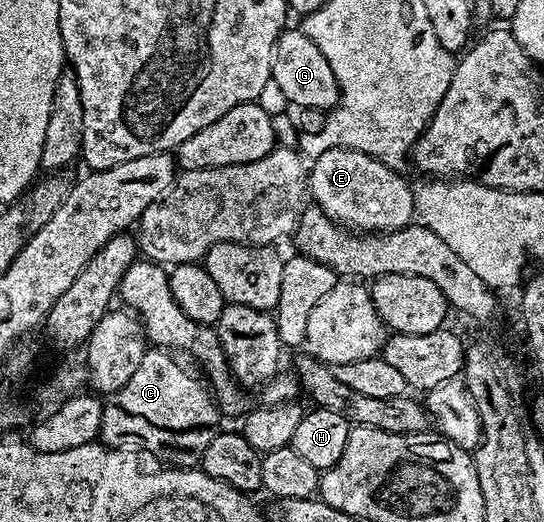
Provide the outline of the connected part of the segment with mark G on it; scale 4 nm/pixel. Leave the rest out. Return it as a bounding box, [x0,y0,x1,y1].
[271,26,341,113]

